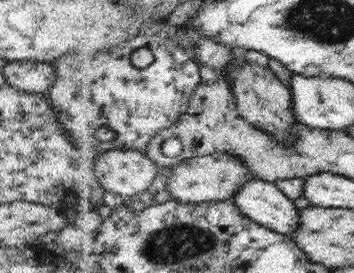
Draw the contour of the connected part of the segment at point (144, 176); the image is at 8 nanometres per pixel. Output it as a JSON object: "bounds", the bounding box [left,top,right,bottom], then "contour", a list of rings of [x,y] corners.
{"bounds":[96,150,161,199],"contour":[[[110,150],[96,155],[96,176],[106,191],[128,199],[148,192],[161,168],[142,150]]]}

